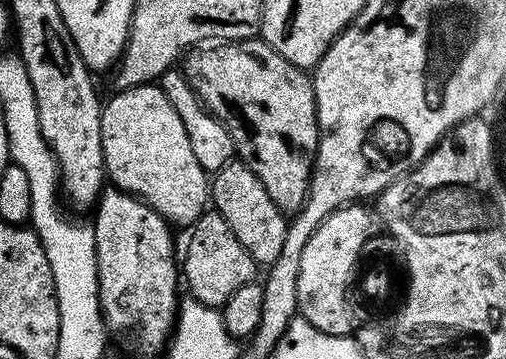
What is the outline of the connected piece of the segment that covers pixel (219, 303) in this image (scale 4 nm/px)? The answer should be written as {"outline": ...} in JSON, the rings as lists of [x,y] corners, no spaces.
{"outline":[[[213,208],[207,209],[197,220],[194,225],[189,227],[188,234],[190,239],[186,242],[186,255],[180,258],[180,274],[184,279],[184,286],[188,291],[189,297],[196,299],[200,304],[205,306],[213,306],[215,308],[222,307],[232,295],[244,288],[244,284],[255,281],[257,270],[260,270],[259,263],[248,252],[248,248],[244,248],[244,244],[240,244],[240,240],[236,240],[232,228],[228,228],[228,220],[224,220],[224,216],[220,216],[220,212]]]}

